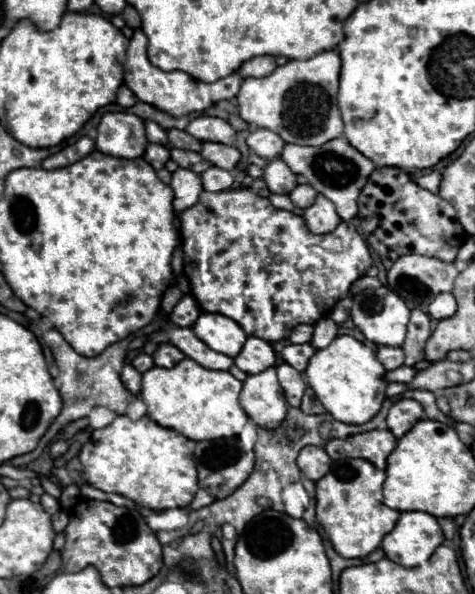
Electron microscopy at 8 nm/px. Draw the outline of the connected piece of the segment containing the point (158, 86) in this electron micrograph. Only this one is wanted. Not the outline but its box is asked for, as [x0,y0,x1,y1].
[123,30,243,118]

